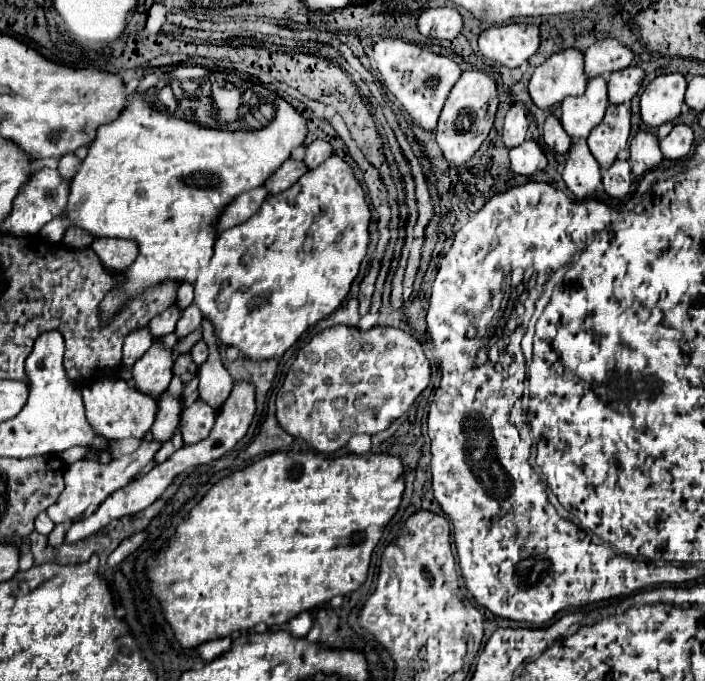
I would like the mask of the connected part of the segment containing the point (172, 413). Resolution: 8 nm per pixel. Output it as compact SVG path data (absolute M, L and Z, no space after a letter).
M164 390L157 397L157 400L159 403L158 412L156 412L156 418L154 424L152 424L152 436L158 438L160 442L166 442L166 440L170 440L170 436L174 434L174 430L176 430L176 426L180 422L182 404L168 390Z

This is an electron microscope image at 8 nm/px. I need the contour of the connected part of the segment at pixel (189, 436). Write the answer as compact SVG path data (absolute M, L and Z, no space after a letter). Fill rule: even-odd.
M196 400L190 408L186 408L182 416L182 434L184 434L184 444L196 444L204 438L208 438L212 426L216 420L216 412L206 406L204 402Z

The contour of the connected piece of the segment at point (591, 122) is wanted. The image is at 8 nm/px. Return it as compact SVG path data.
M602 76L590 78L582 96L568 96L562 102L562 126L572 140L588 138L608 108L608 88Z

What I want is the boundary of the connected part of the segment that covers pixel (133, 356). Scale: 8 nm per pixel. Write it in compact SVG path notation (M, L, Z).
M148 326L144 328L138 328L138 330L132 330L128 336L126 336L126 342L124 342L124 358L122 362L126 366L134 366L138 358L144 356L144 352L152 346L154 338L148 330Z

